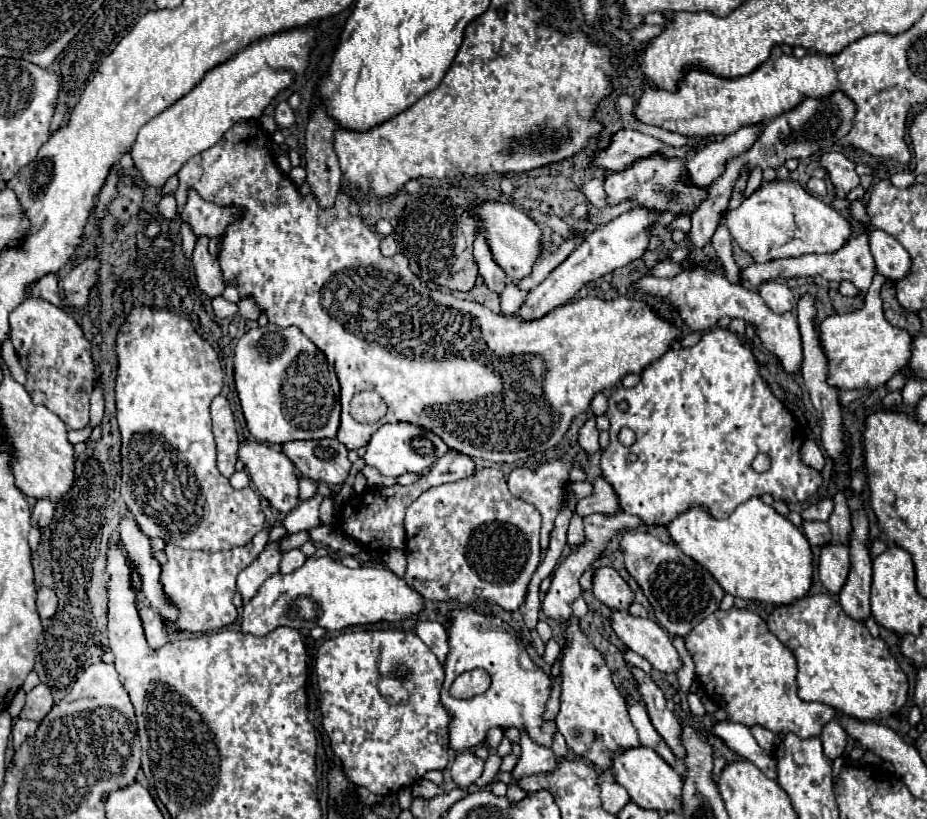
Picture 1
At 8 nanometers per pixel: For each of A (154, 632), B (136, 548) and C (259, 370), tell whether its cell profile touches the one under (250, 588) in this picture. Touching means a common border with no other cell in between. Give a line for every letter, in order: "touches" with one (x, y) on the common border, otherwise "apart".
A: apart
B: apart
C: apart

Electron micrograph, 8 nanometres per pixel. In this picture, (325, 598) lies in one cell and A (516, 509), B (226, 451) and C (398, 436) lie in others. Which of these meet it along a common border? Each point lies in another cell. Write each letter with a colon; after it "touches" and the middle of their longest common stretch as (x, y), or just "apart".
A: touches (413, 588)
B: apart
C: apart

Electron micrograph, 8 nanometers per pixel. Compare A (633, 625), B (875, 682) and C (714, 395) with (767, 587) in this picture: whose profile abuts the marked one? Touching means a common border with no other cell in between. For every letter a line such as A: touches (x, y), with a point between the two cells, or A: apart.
A: apart
B: touches (789, 604)
C: touches (709, 513)

